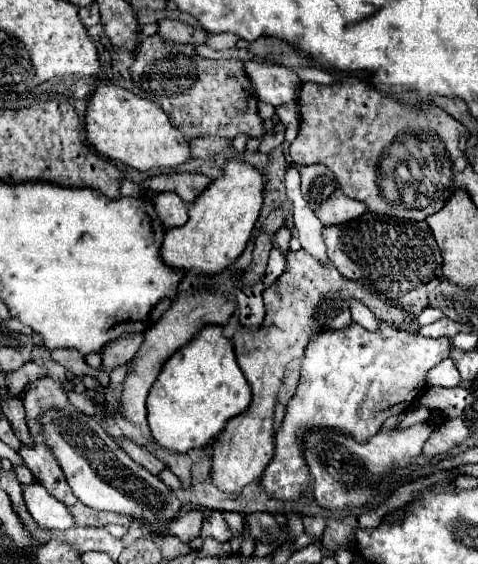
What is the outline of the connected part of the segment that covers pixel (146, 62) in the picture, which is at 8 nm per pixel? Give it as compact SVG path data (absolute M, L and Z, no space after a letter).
M152 35L152 37L146 37L136 47L130 73L132 73L134 85L144 93L144 97L160 105L164 113L170 117L170 123L176 129L180 129L188 141L202 135L218 135L218 137L234 139L240 131L258 139L260 135L264 135L260 127L260 115L258 115L258 95L254 91L252 81L246 77L242 61L204 59L196 53L194 45L176 45L172 41L166 41L160 35Z

